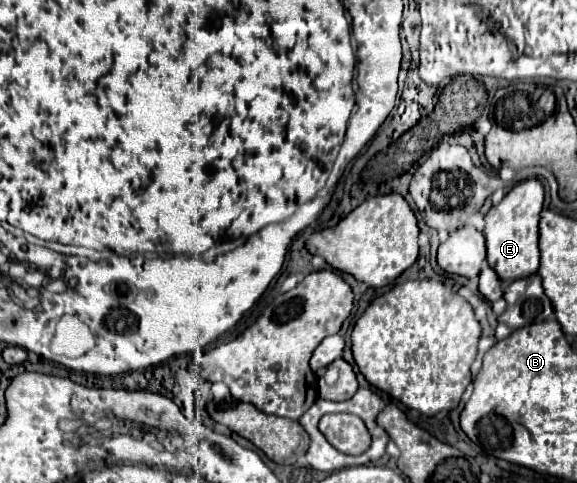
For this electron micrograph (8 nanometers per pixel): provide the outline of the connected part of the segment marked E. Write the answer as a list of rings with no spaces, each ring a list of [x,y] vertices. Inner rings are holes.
[[[527,179],[519,185],[515,185],[499,205],[491,207],[485,221],[485,239],[487,239],[487,261],[489,265],[499,273],[503,281],[515,281],[517,277],[527,277],[529,273],[535,273],[539,269],[539,219],[541,219],[541,209],[543,209],[543,185],[539,179]]]

